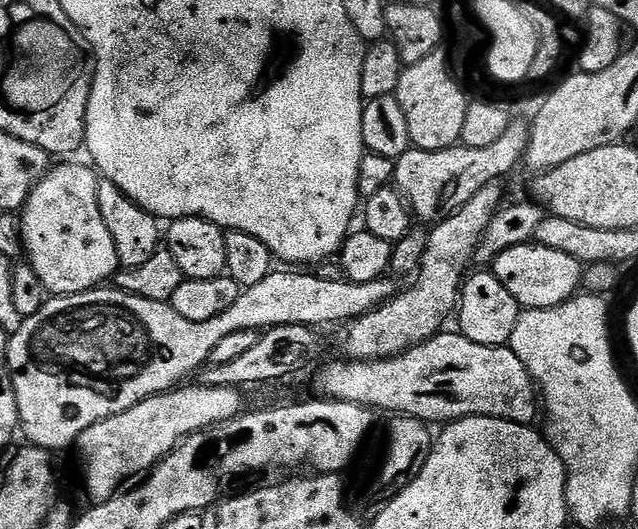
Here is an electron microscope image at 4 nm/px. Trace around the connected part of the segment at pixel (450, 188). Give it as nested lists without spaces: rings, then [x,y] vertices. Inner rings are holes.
[[[510,122],[507,133],[503,133],[499,141],[487,145],[487,149],[458,145],[442,151],[404,151],[395,160],[395,186],[405,196],[405,202],[420,222],[422,219],[428,225],[436,225],[467,205],[467,201],[471,201],[479,189],[488,183],[504,180],[504,175],[522,166],[525,150],[529,147],[529,128],[528,122]]]

